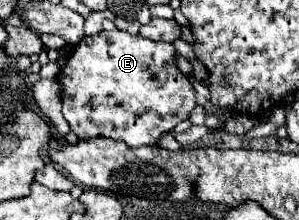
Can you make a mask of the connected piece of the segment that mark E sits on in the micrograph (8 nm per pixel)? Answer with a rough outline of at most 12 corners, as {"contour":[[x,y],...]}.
{"contour":[[83,36],[57,74],[79,138],[131,148],[187,120],[173,44]]}

